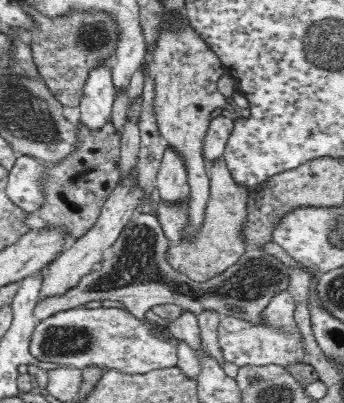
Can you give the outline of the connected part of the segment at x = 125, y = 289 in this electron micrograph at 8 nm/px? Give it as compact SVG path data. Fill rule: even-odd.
M138 213L125 229L119 239L112 245L113 256L102 261L97 273L83 275L77 285L63 292L63 295L51 295L39 299L33 309L33 316L39 321L47 319L59 311L83 307L89 301L121 301L137 318L145 320L145 312L163 303L179 305L183 312L198 316L209 310L219 312L221 316L231 316L251 322L255 326L268 326L262 314L269 305L270 299L289 285L289 267L277 260L261 247L248 245L237 263L227 267L223 273L207 281L193 281L171 268L165 260L165 249L171 243L165 238L163 228L156 216Z

